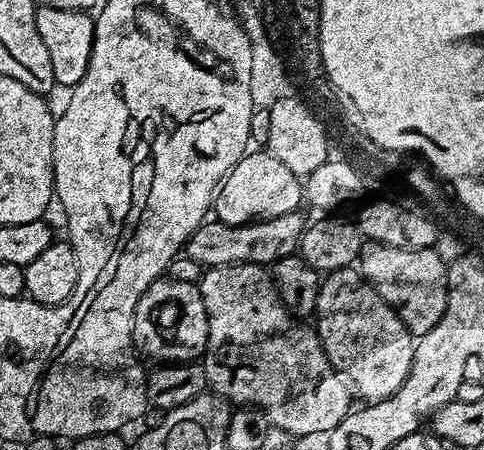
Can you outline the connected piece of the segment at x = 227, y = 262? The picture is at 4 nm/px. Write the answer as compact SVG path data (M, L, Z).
M295 210L286 216L274 216L270 220L246 224L226 224L215 220L205 220L185 244L182 251L183 257L194 260L205 268L233 266L243 262L265 268L271 267L273 262L299 251L300 237L304 235L306 229L306 221L304 222L302 215L300 210Z

